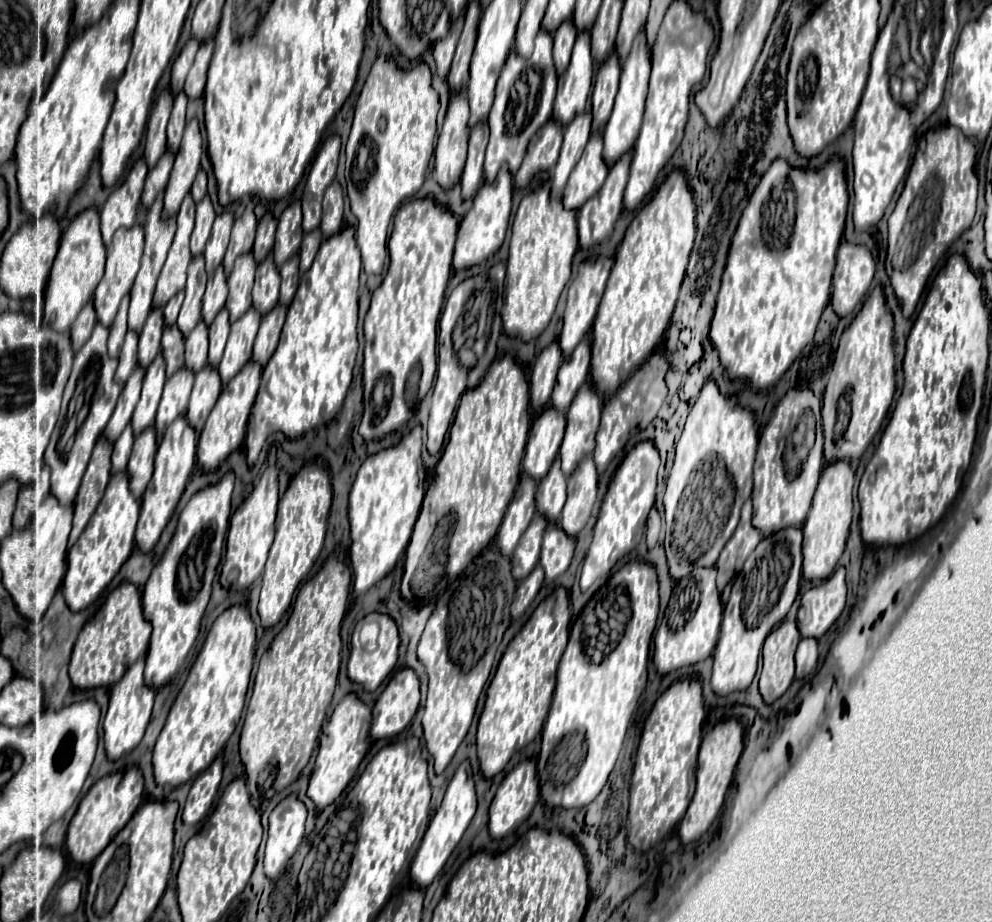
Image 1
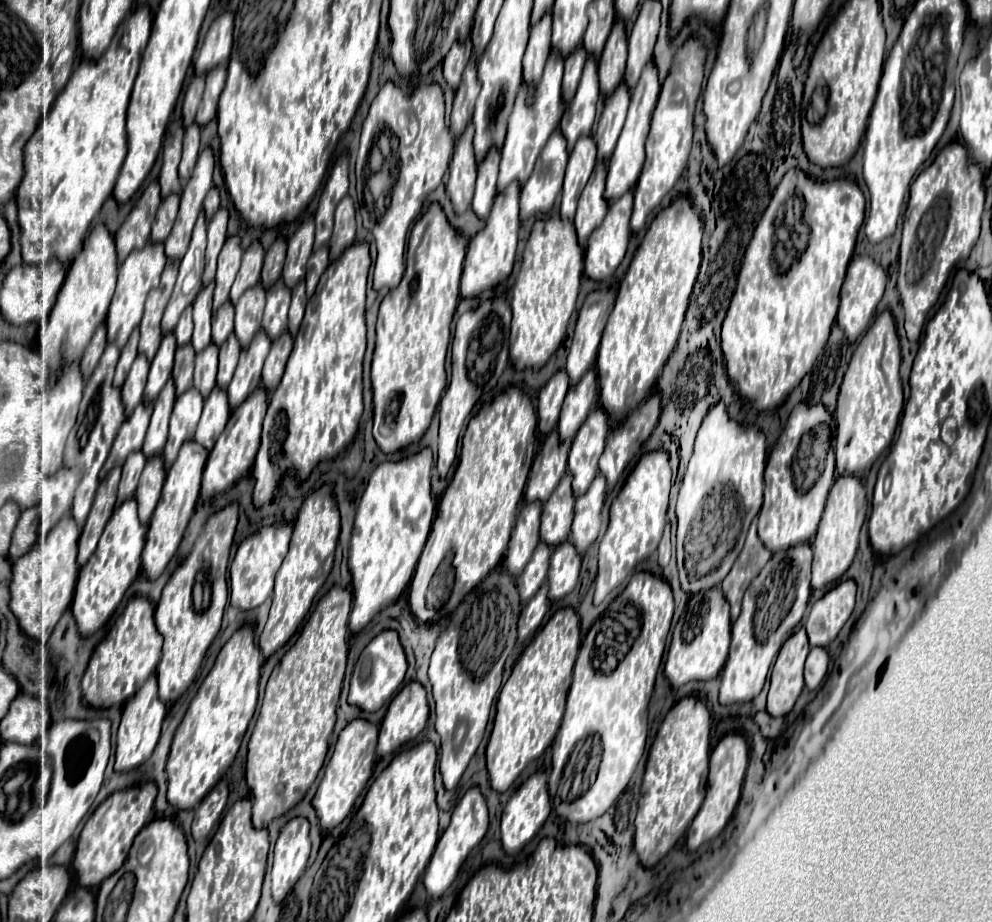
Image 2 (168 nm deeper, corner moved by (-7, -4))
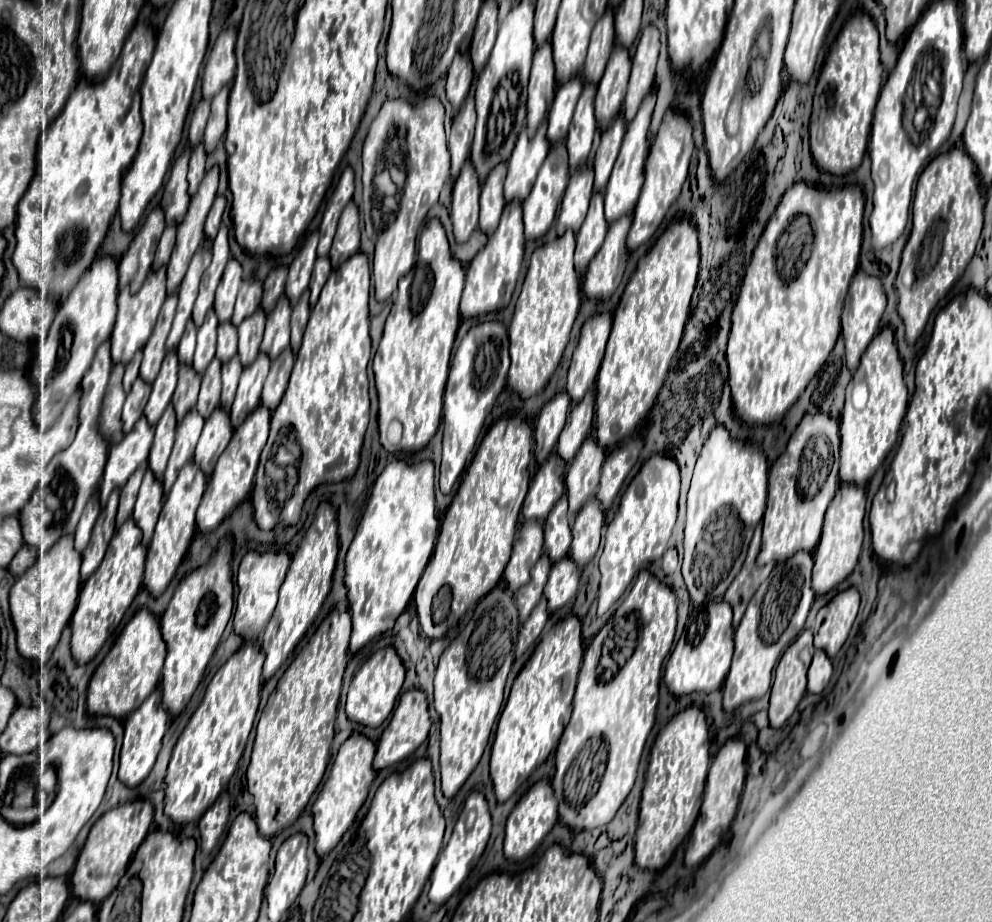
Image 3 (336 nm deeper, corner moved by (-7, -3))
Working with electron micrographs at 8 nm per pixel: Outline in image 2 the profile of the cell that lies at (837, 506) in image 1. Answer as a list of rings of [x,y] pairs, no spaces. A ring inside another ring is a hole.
[[[840,476],[830,488],[826,508],[818,526],[818,532],[812,540],[812,588],[824,588],[826,584],[836,582],[852,564],[858,548],[858,534],[866,518],[866,490],[858,476]]]

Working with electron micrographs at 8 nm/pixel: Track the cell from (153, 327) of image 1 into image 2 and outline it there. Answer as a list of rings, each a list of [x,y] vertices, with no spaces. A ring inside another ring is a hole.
[[[172,332],[162,336],[160,348],[150,364],[150,372],[148,372],[148,384],[146,384],[146,392],[144,392],[144,402],[150,404],[156,400],[156,396],[160,394],[160,390],[164,388],[166,380],[172,374],[172,362],[174,362],[174,350],[176,350],[176,338]]]

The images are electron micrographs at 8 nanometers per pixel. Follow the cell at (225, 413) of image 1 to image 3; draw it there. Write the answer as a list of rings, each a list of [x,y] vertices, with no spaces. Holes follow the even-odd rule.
[[[260,405],[252,415],[248,415],[248,419],[234,431],[234,437],[230,441],[230,445],[226,447],[226,451],[220,455],[216,469],[208,481],[206,493],[202,497],[202,503],[198,507],[198,515],[196,515],[196,527],[200,533],[210,533],[214,531],[242,501],[248,499],[248,495],[252,493],[254,487],[254,475],[256,475],[256,467],[258,467],[258,459],[260,453],[266,445],[268,439],[268,427],[270,427],[270,409],[266,409],[264,405]]]

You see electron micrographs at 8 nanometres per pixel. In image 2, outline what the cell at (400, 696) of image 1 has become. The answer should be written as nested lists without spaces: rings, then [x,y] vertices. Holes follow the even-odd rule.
[[[420,682],[406,684],[390,702],[386,716],[380,724],[378,736],[378,756],[394,752],[398,746],[416,738],[428,720],[426,690]]]

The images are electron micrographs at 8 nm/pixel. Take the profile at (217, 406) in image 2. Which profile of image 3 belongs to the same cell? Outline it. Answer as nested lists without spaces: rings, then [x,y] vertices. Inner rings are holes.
[[[216,409],[204,425],[204,431],[194,455],[194,463],[204,471],[206,477],[212,475],[212,467],[216,467],[216,459],[224,453],[224,447],[228,447],[232,435],[234,435],[234,429],[230,425],[228,413],[224,413],[222,409]]]

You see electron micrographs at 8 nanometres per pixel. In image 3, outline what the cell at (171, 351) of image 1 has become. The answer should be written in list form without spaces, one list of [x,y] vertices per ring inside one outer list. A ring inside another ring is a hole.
[[[180,365],[178,385],[176,385],[176,391],[172,397],[172,405],[176,409],[178,423],[186,417],[188,411],[192,411],[196,407],[198,391],[200,391],[200,375],[190,365]]]

